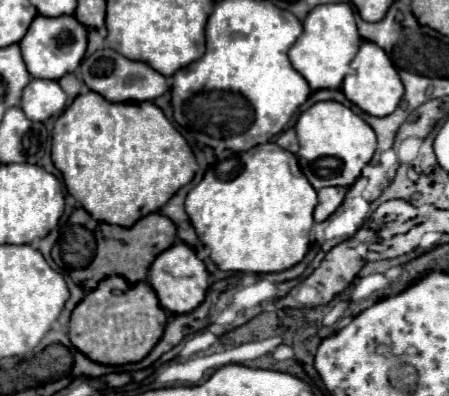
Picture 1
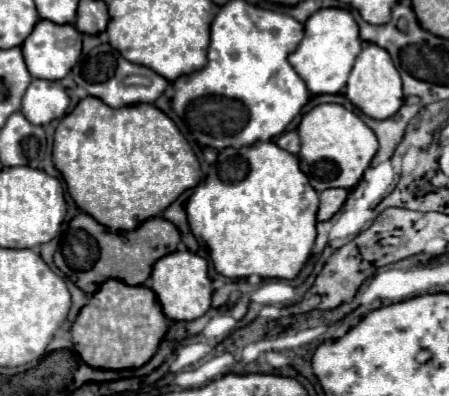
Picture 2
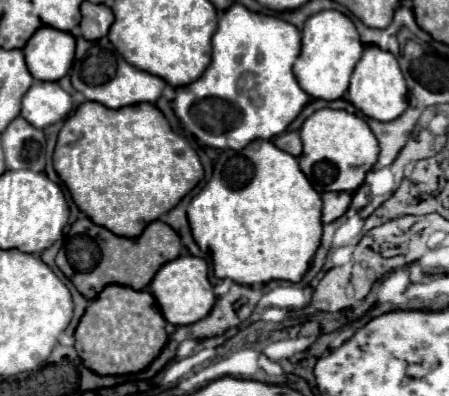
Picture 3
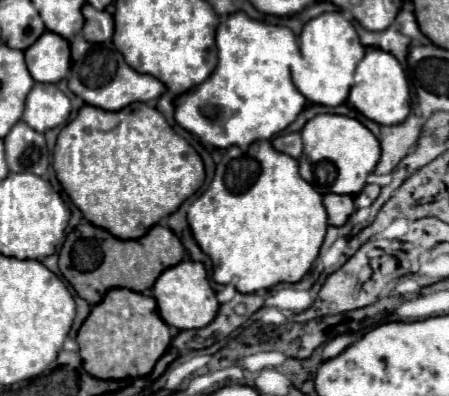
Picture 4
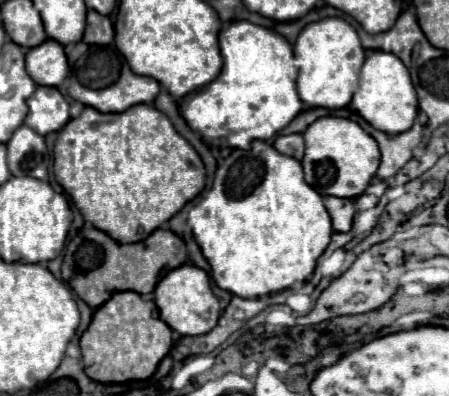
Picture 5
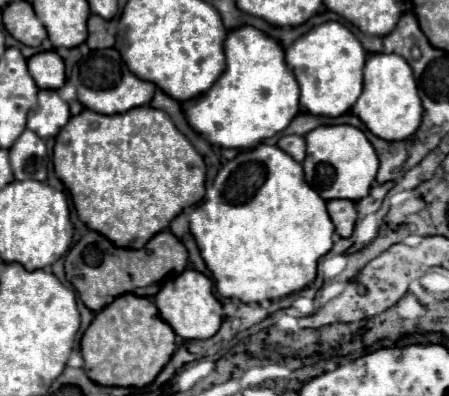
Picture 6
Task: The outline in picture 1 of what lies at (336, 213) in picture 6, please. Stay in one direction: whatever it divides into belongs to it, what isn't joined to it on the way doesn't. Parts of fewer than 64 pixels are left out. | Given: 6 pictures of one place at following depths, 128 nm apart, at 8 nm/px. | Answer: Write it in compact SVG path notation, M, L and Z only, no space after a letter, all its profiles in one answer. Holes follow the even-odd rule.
M340 186L318 190L318 206L314 210L314 220L324 222L342 204L344 196L346 196L346 190Z

